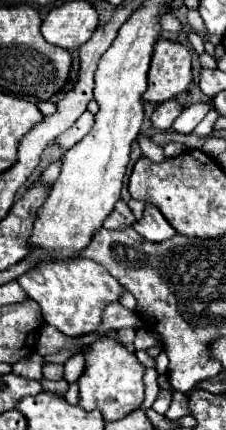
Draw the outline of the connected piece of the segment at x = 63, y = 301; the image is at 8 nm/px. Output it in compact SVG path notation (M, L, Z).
M59 259L43 261L39 267L33 267L21 275L19 285L29 295L29 299L41 305L45 323L57 327L65 335L87 335L93 333L101 321L105 303L117 301L121 285L113 275L109 275L99 263L89 259Z

